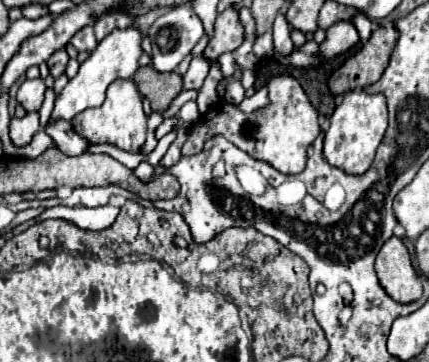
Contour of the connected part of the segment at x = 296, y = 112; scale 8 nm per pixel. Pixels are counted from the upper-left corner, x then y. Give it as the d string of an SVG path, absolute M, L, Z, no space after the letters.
M275 76L267 84L269 104L263 110L255 110L251 114L241 112L237 106L221 100L207 114L201 116L191 126L191 134L183 144L183 154L197 154L203 144L215 134L223 134L231 144L247 152L249 156L271 164L275 170L283 174L299 174L307 162L307 148L315 142L321 128L317 122L317 110L309 102L301 84L293 76Z

